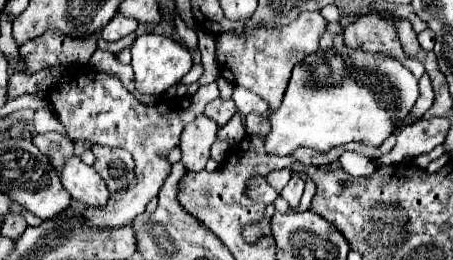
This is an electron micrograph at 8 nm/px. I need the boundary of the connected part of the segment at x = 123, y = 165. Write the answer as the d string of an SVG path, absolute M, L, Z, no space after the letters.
M91 143L91 151L95 155L93 167L103 177L109 191L119 191L133 181L133 159L125 149Z

